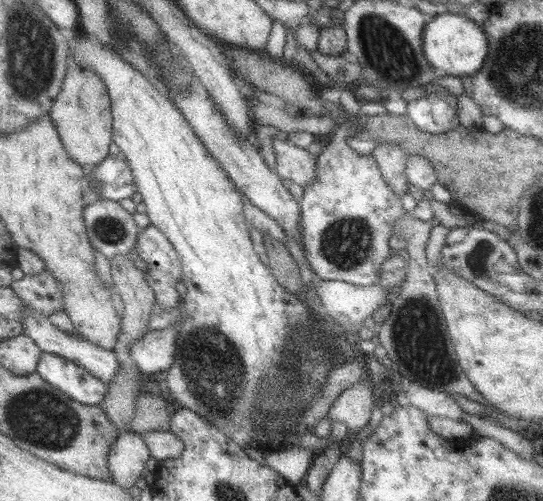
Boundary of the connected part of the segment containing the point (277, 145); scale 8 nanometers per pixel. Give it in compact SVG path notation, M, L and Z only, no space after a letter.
M276 136L270 138L277 162L276 173L287 180L296 182L304 188L316 173L316 157L300 146L295 146L288 140L279 140Z

